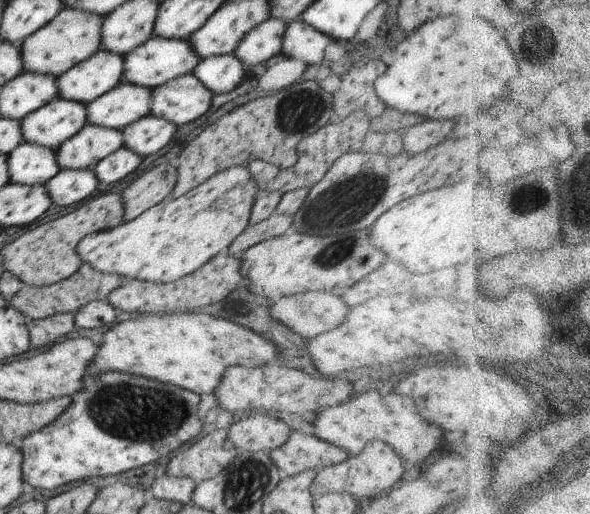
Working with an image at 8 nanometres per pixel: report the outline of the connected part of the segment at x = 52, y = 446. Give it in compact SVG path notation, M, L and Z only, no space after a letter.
M106 372L96 377L87 375L84 386L72 396L67 410L56 421L30 434L22 442L20 452L23 479L34 488L53 491L71 481L115 475L147 465L163 455L177 451L187 441L197 437L203 424L197 415L199 404L199 395L159 381L133 377L122 372Z

